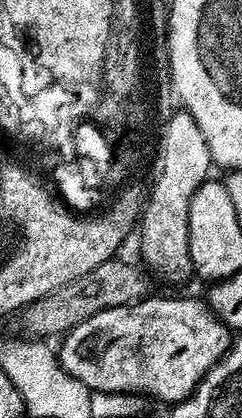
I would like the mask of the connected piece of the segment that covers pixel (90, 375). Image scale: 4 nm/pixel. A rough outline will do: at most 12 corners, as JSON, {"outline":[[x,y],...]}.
{"outline":[[147,307],[107,308],[59,341],[93,393],[144,392]]}

